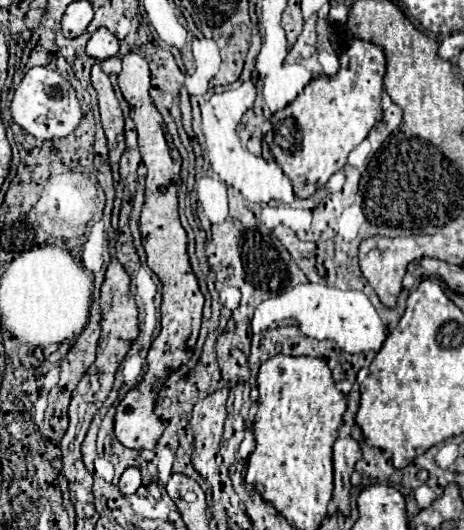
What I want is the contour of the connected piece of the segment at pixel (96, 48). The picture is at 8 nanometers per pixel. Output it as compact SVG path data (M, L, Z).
M100 27L88 41L86 53L94 57L96 61L104 61L108 57L114 57L118 53L118 39L114 33L110 33L106 27Z

